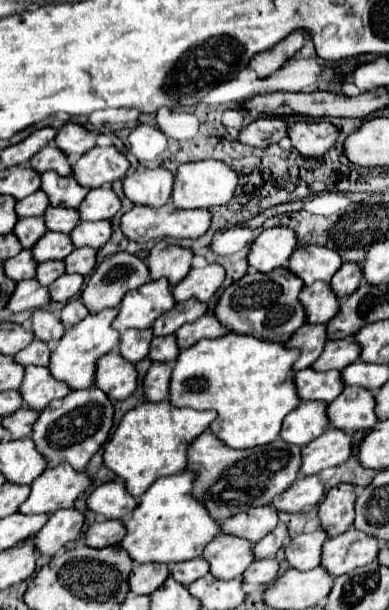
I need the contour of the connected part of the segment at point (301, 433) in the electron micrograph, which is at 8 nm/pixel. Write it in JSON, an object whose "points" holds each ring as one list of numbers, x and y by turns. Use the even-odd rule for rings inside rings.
{"points":[[301,402,287,414,281,428,281,438,295,446,305,446,327,428,325,402]]}

